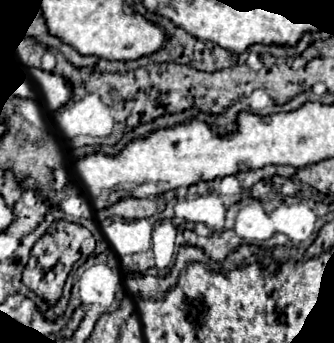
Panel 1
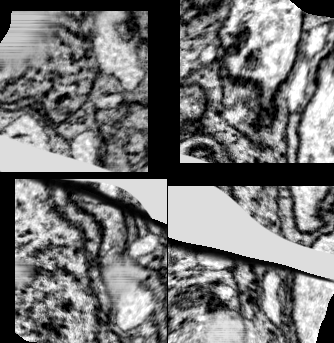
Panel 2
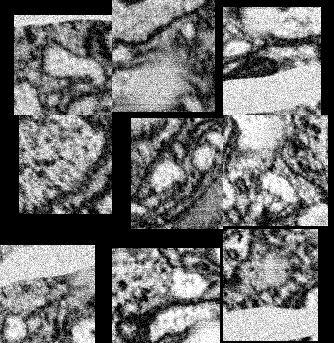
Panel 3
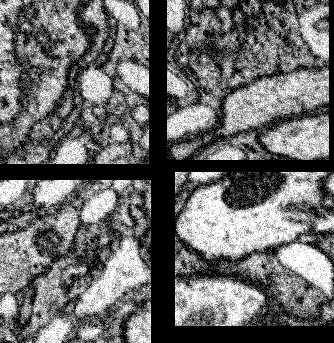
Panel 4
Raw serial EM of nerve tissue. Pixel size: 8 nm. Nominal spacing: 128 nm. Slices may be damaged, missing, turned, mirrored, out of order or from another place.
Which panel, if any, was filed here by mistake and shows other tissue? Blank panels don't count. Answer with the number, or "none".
none

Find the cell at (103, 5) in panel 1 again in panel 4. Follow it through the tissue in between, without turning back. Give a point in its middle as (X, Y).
(200, 308)

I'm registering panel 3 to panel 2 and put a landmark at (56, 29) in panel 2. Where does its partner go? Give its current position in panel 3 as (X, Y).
(146, 259)

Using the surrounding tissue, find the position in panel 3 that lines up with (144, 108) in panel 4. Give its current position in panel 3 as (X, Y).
(259, 212)

